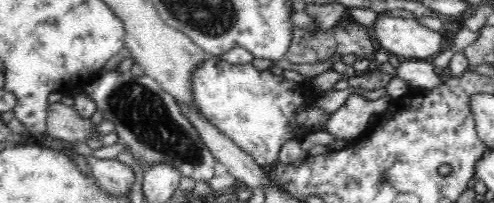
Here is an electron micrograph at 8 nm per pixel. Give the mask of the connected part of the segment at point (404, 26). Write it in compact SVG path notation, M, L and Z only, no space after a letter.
M377 16L372 29L380 48L401 59L428 60L428 56L436 56L441 52L440 32L420 25L416 19Z

